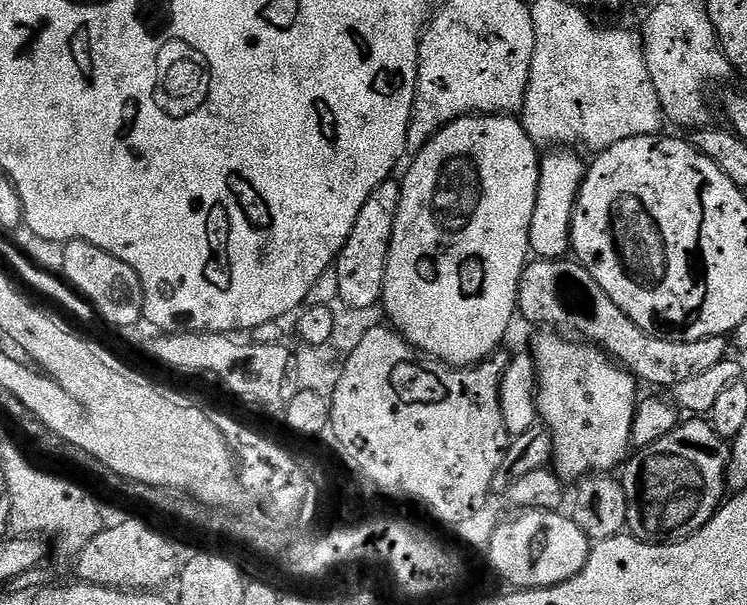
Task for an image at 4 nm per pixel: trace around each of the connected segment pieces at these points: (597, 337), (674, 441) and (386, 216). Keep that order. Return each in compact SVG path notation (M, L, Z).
M539 258L533 259L528 267L524 269L522 278L520 279L520 298L518 301L518 312L521 317L525 316L532 324L549 324L549 329L564 330L560 328L569 328L573 337L579 338L581 341L595 344L597 348L603 348L613 360L622 368L627 368L637 381L648 384L657 384L660 388L675 389L678 382L686 382L686 378L694 378L694 374L702 374L705 370L710 370L710 366L718 366L718 362L722 362L729 355L728 344L730 348L730 340L728 336L711 336L710 338L698 338L694 342L678 342L677 340L667 340L665 336L653 336L652 333L642 330L635 324L629 316L622 314L622 310L618 310L618 306L614 306L614 302L610 302L610 298L606 294L606 290L602 290L602 286L598 286L598 282L594 282L594 278L590 278L590 274L585 270L580 263L572 258L561 258L559 260L542 260Z
M688 418L685 424L684 421L677 423L676 428L666 434L666 438L658 438L658 442L648 448L639 449L622 468L622 483L628 495L627 531L647 544L674 544L702 530L702 526L714 518L726 499L724 479L728 469L729 447L729 441L723 440L714 431L707 419Z
M392 178L384 180L373 190L370 198L366 198L362 210L358 210L358 222L354 222L354 230L350 230L350 238L346 238L340 255L336 257L334 267L338 274L339 303L356 312L364 312L375 304L377 307L384 295L386 258L400 201L400 184L394 181Z

